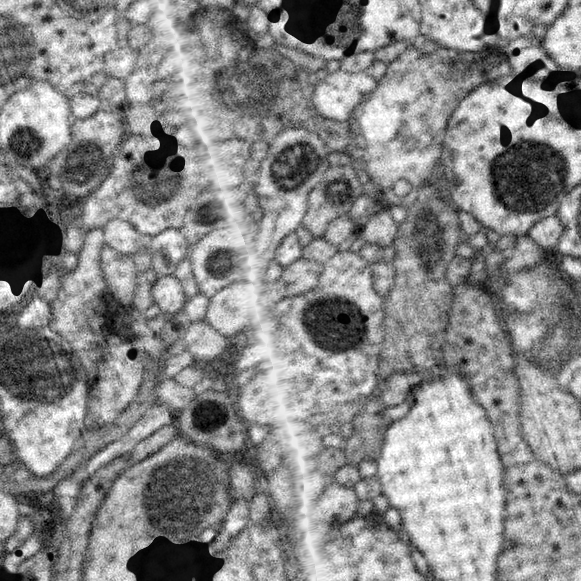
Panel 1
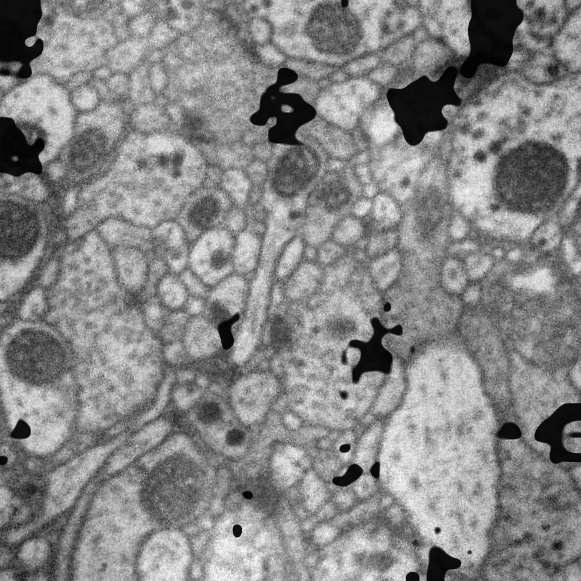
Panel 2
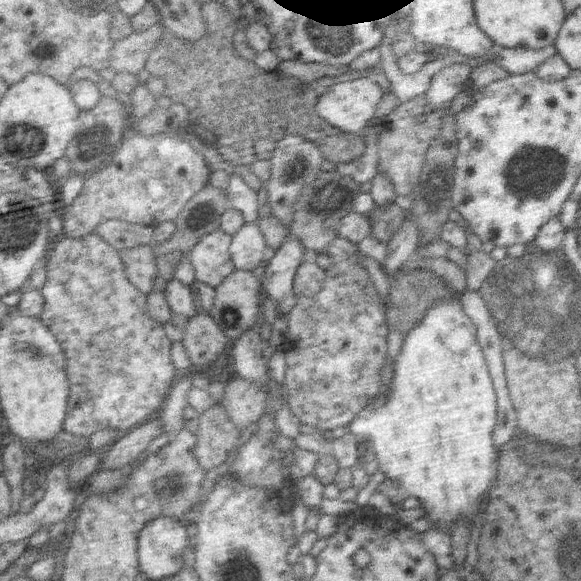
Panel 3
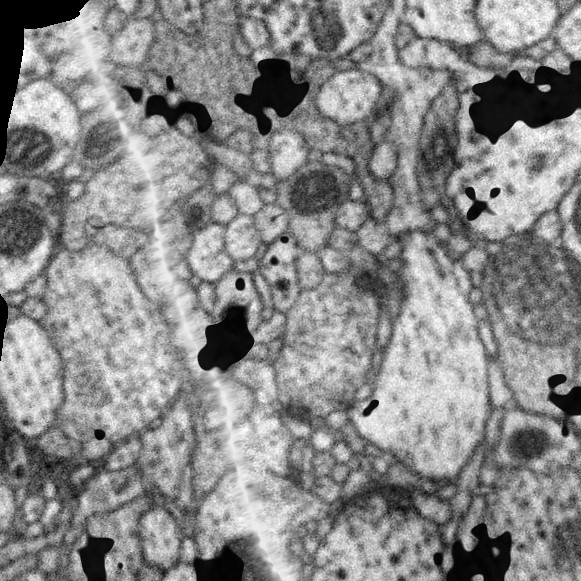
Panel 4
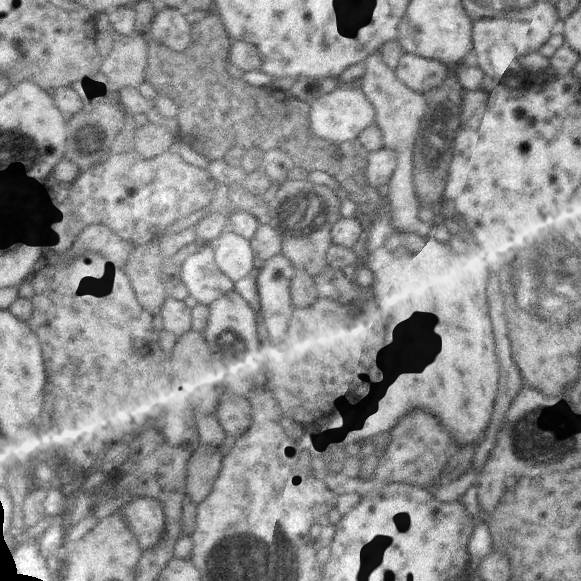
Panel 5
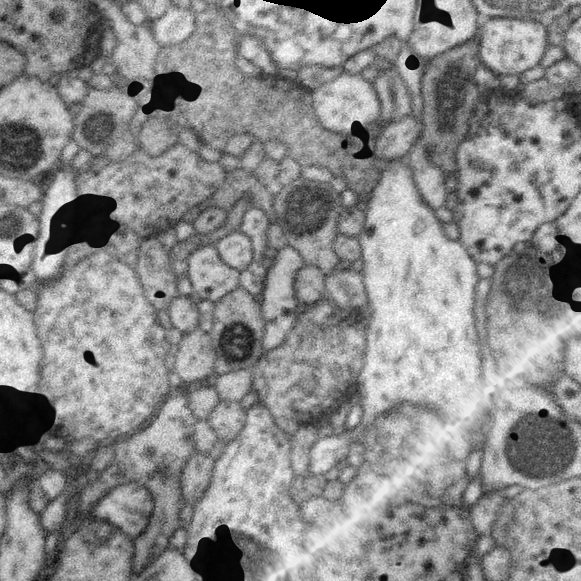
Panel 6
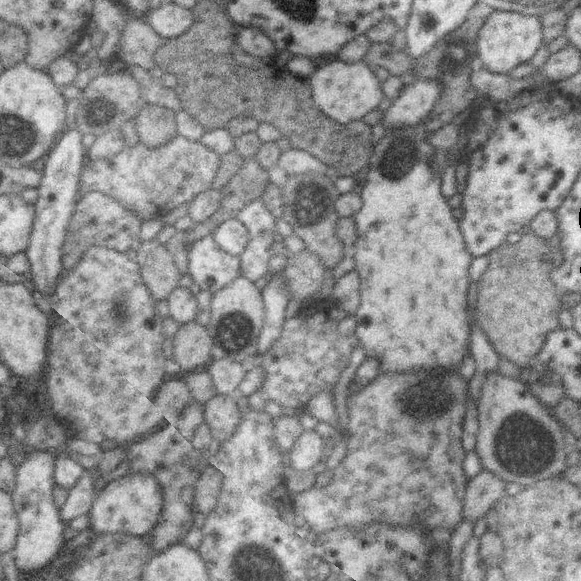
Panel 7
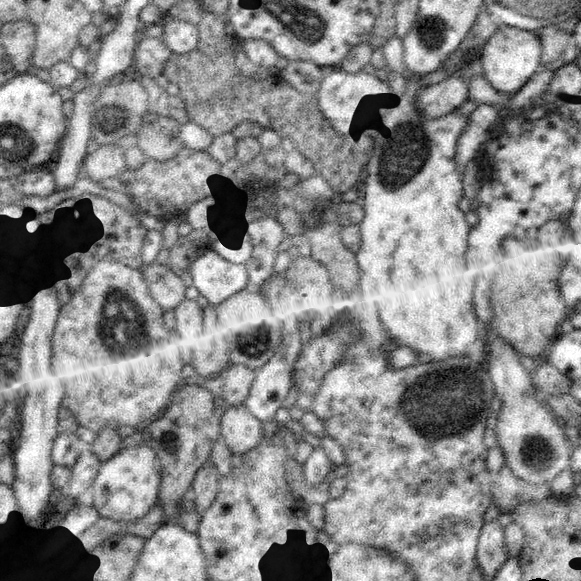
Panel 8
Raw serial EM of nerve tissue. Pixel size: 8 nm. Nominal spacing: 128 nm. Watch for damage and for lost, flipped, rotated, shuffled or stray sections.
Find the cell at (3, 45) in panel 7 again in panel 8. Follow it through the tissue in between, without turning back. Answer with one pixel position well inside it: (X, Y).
(18, 37)

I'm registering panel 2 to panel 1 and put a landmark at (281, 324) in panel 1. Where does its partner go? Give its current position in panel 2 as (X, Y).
(284, 329)

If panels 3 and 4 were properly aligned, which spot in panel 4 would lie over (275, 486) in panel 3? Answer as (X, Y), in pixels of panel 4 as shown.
(272, 479)

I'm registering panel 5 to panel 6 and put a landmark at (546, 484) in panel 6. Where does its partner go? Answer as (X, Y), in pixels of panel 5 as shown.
(550, 476)

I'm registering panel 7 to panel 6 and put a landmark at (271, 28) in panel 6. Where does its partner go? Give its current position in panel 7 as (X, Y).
(268, 15)

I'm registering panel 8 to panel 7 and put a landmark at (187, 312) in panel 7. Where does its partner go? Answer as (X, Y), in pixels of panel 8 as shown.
(190, 323)

